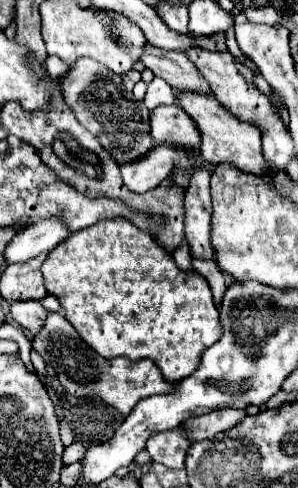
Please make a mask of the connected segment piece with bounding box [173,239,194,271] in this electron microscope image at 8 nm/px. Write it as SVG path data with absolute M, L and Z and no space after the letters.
M184 239L180 247L178 247L178 249L174 252L173 258L175 259L178 267L183 271L194 271L190 260L191 255L186 239Z

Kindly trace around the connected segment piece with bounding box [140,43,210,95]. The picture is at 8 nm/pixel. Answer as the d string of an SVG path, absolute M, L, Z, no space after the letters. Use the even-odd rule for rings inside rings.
M152 43L144 45L144 53L140 55L140 61L160 79L170 83L176 91L198 91L198 93L210 93L208 83L200 77L196 67L188 61L184 53L156 49Z

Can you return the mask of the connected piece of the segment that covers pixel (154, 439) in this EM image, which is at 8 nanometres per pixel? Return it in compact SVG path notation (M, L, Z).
M184 425L176 429L168 429L164 433L154 433L148 443L146 451L150 453L154 463L162 463L166 467L184 467L186 451L190 449L192 441L188 441L188 431Z

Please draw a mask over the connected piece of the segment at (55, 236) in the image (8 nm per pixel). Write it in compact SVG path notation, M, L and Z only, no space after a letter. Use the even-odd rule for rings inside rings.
M50 217L48 221L40 221L40 225L30 225L18 233L4 251L4 257L8 263L28 261L40 253L50 253L56 249L56 245L60 245L60 241L66 241L68 237L70 233L64 229L64 221Z

